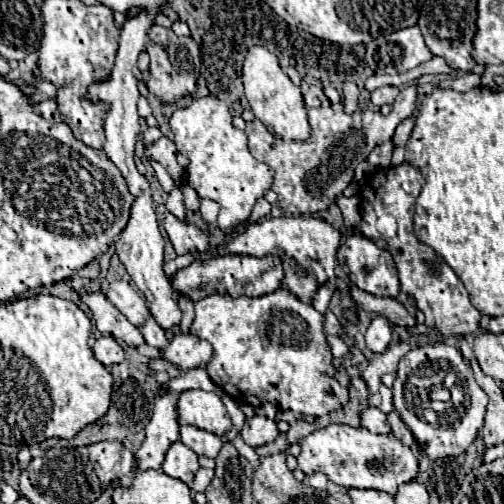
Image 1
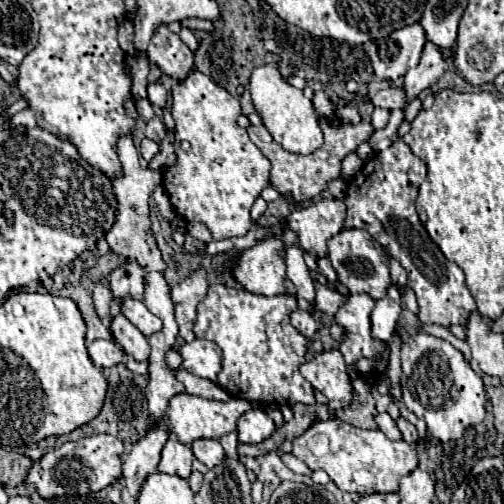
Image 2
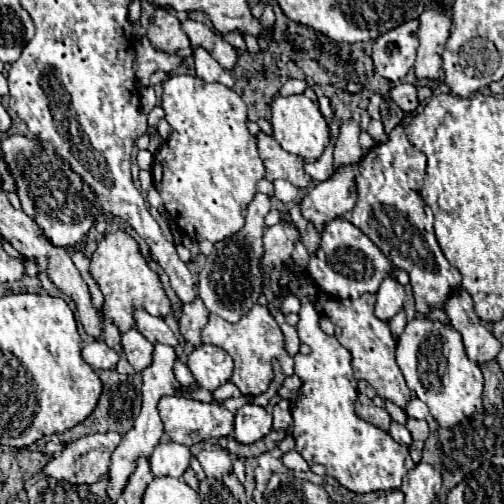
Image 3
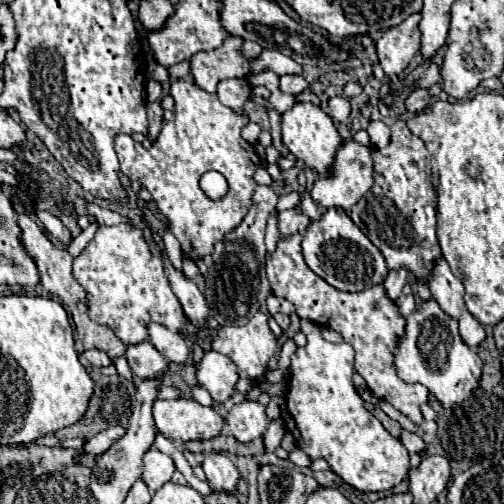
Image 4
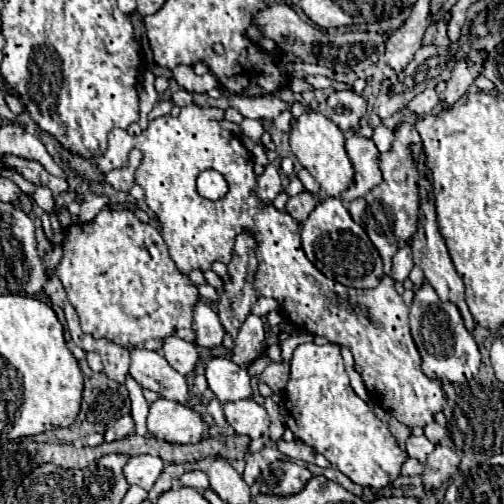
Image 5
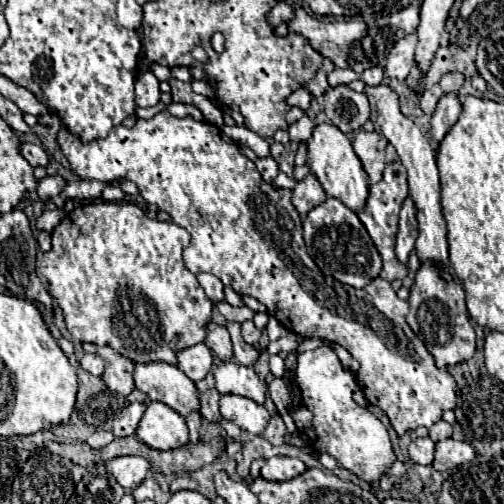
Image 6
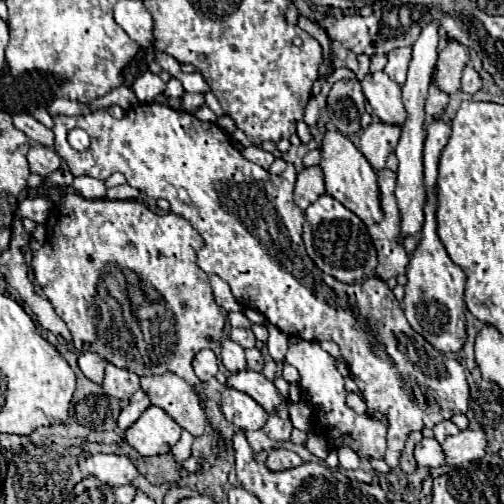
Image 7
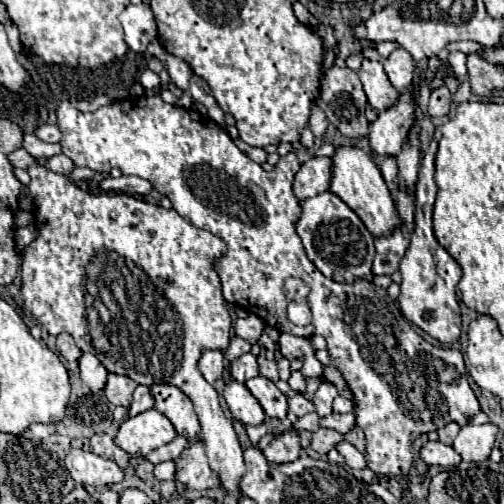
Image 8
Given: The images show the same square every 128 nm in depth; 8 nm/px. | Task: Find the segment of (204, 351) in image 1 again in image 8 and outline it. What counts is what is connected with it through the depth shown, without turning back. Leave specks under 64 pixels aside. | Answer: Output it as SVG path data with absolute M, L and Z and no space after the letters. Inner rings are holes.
M256 376L246 380L246 388L258 398L266 416L286 420L288 414L288 398L276 388L276 384L264 376Z

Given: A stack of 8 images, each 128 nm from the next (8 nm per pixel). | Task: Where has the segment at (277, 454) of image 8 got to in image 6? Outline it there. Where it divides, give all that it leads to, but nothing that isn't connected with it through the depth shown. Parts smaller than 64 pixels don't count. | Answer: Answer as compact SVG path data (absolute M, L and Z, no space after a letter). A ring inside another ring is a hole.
M274 456L268 458L266 464L262 466L262 478L272 480L272 482L284 482L290 480L306 470L304 462L300 458L290 458L290 456Z

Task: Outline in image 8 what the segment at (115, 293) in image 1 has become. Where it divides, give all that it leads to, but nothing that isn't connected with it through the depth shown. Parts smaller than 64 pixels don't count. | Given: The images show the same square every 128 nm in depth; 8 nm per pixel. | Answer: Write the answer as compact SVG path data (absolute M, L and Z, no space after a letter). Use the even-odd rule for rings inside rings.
M218 350L204 352L200 362L198 362L198 368L200 368L202 376L212 384L214 380L218 380L222 376L222 370L224 370L224 356L222 356L222 352L218 352Z

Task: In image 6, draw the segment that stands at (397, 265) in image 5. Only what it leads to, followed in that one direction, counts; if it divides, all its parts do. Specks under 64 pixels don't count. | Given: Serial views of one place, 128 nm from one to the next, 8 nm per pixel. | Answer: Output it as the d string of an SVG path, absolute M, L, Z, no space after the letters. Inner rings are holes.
M408 196L400 210L400 230L396 234L396 256L400 262L408 262L408 256L414 248L414 240L418 236L418 224L416 224L416 206L412 204L412 198Z

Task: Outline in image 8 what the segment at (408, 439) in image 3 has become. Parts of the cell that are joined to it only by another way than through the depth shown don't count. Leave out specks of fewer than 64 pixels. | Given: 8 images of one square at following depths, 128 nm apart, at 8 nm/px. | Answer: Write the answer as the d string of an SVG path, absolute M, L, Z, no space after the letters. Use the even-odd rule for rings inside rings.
M428 442L422 450L420 450L420 456L422 456L422 460L428 464L428 466L432 466L432 464L436 464L436 466L444 466L444 468L448 468L448 466L458 466L460 464L460 454L452 448L452 446L446 446L446 444L442 444L442 442Z

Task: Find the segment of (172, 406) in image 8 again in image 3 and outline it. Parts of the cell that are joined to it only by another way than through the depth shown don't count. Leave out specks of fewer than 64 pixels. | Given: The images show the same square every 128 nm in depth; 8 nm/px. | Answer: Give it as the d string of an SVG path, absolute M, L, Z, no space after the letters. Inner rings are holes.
M136 328L122 334L124 356L136 372L142 372L144 368L148 368L148 364L152 364L152 348L154 346Z

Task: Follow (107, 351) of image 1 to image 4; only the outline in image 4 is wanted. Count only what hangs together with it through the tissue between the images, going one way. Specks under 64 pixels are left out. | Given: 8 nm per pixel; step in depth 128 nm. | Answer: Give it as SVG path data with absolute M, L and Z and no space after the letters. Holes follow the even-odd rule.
M86 350L84 358L88 360L90 366L110 366L110 358L102 350Z

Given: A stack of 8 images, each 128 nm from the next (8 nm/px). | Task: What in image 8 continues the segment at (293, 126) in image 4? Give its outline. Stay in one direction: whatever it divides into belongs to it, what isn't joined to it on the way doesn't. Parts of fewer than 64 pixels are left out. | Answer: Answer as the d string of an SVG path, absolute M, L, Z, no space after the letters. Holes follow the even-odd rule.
M342 146L342 148L338 148L332 162L334 164L332 164L330 190L338 198L342 198L358 214L358 218L366 224L366 228L368 228L368 232L372 236L384 236L384 232L392 232L392 228L402 226L396 204L394 204L394 200L390 196L390 190L388 190L382 174L380 174L380 168L372 160L372 156L368 156L360 148Z

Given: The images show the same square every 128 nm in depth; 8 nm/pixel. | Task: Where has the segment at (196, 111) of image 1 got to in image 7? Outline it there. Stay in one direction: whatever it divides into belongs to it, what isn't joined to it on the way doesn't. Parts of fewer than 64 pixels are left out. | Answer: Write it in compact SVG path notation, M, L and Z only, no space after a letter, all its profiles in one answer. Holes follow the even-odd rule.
M150 102L150 104L136 104L136 106L132 106L126 114L124 114L124 118L114 118L114 116L110 116L108 114L108 110L98 110L98 112L92 112L92 114L88 114L88 116L54 116L54 134L56 134L56 152L66 160L66 164L70 166L70 172L74 174L74 176L92 176L92 178L98 178L98 180L106 180L110 174L114 174L114 172L122 172L124 176L126 176L126 180L128 180L128 184L130 186L134 186L134 188L138 188L138 190L142 190L142 192L146 192L148 196L152 196L152 198L166 198L168 202L170 202L170 206L172 206L172 212L174 214L178 214L178 216L182 216L182 218L186 218L196 230L198 230L198 234L204 238L204 242L206 242L206 246L198 252L198 266L206 272L206 274L216 274L216 276L220 276L224 282L228 282L228 286L230 286L230 290L232 290L232 294L234 294L234 298L238 300L238 304L240 306L244 306L244 308L252 308L252 310L258 310L260 314L264 314L266 318L268 318L268 322L270 324L274 324L278 330L282 330L284 334L288 334L288 336L296 336L296 338L304 338L304 340L318 340L318 342L322 342L322 340L332 340L332 342L336 342L338 346L340 346L340 352L342 352L342 358L346 360L346 364L348 364L348 370L350 370L350 376L354 378L354 382L358 384L358 388L360 388L360 394L362 394L362 398L364 398L364 402L366 402L366 414L376 414L376 412L380 412L386 420L388 420L388 426L386 426L386 430L388 430L388 434L386 434L386 440L388 440L388 446L386 446L386 454L384 454L384 462L390 466L390 472L396 472L398 470L398 462L400 462L400 454L402 454L402 450L404 450L404 442L406 442L406 438L408 438L408 434L410 432L416 432L416 430L422 430L424 426L426 428L434 428L436 424L440 424L440 422L444 422L444 420L450 420L454 414L466 414L466 410L468 410L468 400L470 400L470 390L468 390L468 382L466 382L466 368L456 360L456 358L446 358L442 352L438 352L430 342L426 342L418 332L414 332L412 330L412 326L408 324L408 320L406 320L406 316L404 316L404 312L402 312L402 308L400 308L400 304L398 304L398 300L394 298L394 294L392 294L392 290L386 286L386 282L382 282L380 278L368 278L368 280L364 280L364 282L360 282L360 284L342 284L342 282L328 282L328 280L324 280L326 276L324 276L324 272L320 272L318 268L316 268L316 264L308 258L308 254L306 254L306 250L304 250L304 242L302 242L302 224L304 224L304 212L294 204L294 182L296 182L296 168L294 168L294 164L292 162L288 162L288 168L280 174L280 176L276 176L276 174L270 174L268 170L264 170L264 168L260 168L260 166L256 166L256 164L252 164L252 162L248 162L242 154L240 154L240 150L232 144L232 140L230 140L230 136L222 130L222 128L218 128L216 124L212 124L212 122L202 122L202 120L198 120L194 114L188 114L188 112L184 112L184 110L174 110L174 108L168 108L168 106L164 106L164 104L158 104L158 102ZM72 128L82 128L82 130L86 130L88 134L90 134L90 148L88 150L84 150L84 152L78 152L78 150L74 150L70 144L68 144L68 140L66 140L66 134L68 134L68 130L72 130Z

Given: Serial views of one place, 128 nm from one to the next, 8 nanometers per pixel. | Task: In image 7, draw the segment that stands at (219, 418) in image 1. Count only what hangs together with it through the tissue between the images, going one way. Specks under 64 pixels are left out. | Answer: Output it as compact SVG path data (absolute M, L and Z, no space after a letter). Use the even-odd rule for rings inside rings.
M150 406L128 430L124 440L140 456L166 454L178 440L182 428L158 406Z

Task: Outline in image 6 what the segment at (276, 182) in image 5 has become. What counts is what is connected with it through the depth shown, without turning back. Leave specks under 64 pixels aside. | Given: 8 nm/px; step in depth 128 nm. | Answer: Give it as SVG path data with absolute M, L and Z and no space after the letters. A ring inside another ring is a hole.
M266 156L266 158L256 158L256 168L260 170L260 174L262 174L262 178L266 180L266 182L272 182L274 178L276 178L276 174L278 174L278 164L274 162L274 158L270 158L270 156Z

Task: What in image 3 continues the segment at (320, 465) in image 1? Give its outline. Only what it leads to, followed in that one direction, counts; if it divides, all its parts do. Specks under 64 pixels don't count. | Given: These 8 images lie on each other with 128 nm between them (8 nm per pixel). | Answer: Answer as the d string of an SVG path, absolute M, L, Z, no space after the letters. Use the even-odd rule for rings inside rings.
M274 180L274 194L276 194L278 200L288 204L288 202L292 202L298 196L298 190L296 190L296 186L292 186L286 180ZM304 304L298 312L300 320L296 324L300 342L310 346L310 354L296 354L294 356L294 374L300 376L302 386L298 388L298 394L292 402L292 436L296 440L296 452L302 454L302 458L308 464L322 464L328 470L328 476L336 478L344 488L364 494L364 492L374 492L374 490L394 490L400 488L402 478L408 470L414 468L414 462L408 454L408 448L394 442L392 436L374 424L362 420L354 412L354 402L356 402L356 378L352 374L352 354L334 338L328 336L320 330L318 318L320 314L312 304Z

